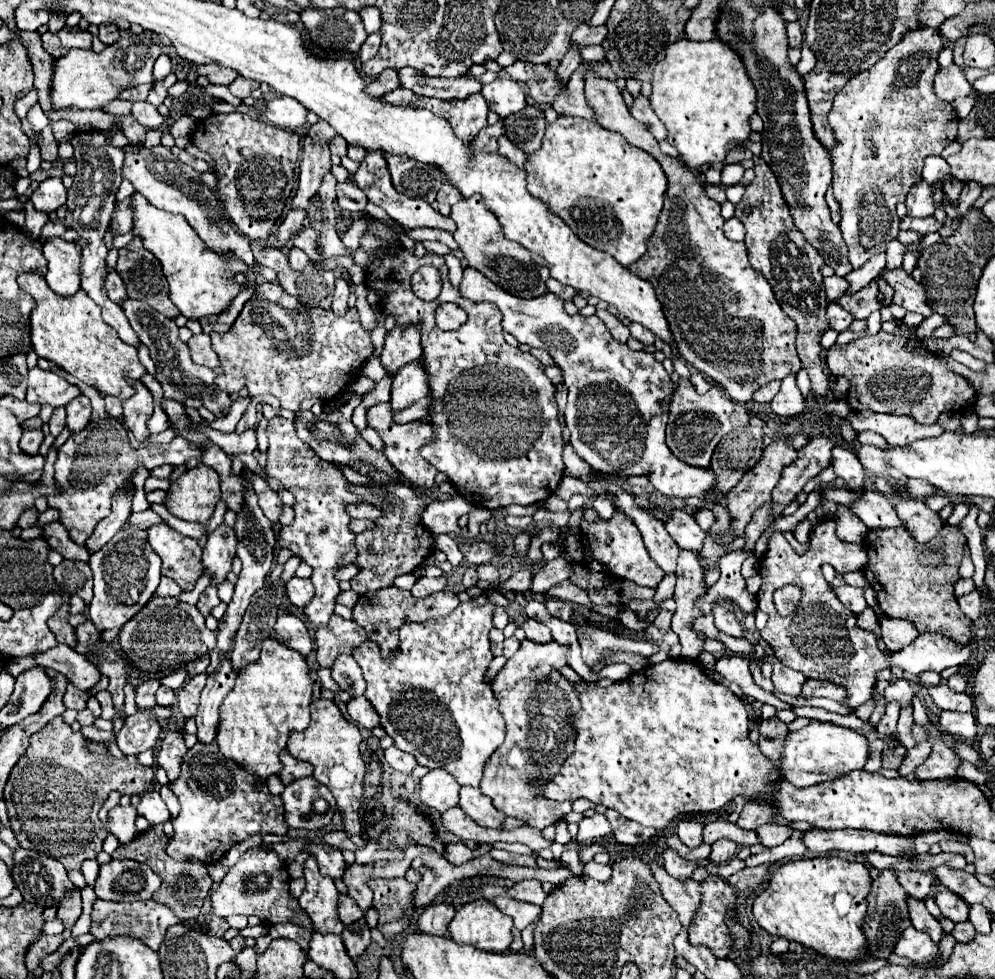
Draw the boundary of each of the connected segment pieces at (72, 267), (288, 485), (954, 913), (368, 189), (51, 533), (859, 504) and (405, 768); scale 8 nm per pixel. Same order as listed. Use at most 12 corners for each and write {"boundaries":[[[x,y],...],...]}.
{"boundaries":[[[44,244],[48,286],[60,296],[80,290],[80,246]],[[286,418],[268,422],[266,472],[294,494],[278,546],[312,566],[304,614],[328,624],[354,562],[344,474]],[[940,890],[936,904],[952,922],[968,920],[968,906],[954,892]],[[368,152],[354,182],[406,230],[456,232],[452,218],[392,186],[382,152]],[[60,522],[44,526],[48,546],[66,560],[88,562],[88,550],[70,540]],[[864,490],[848,508],[868,528],[900,526],[880,492]],[[396,746],[384,750],[384,758],[394,770],[410,772],[418,764],[408,752]]]}

